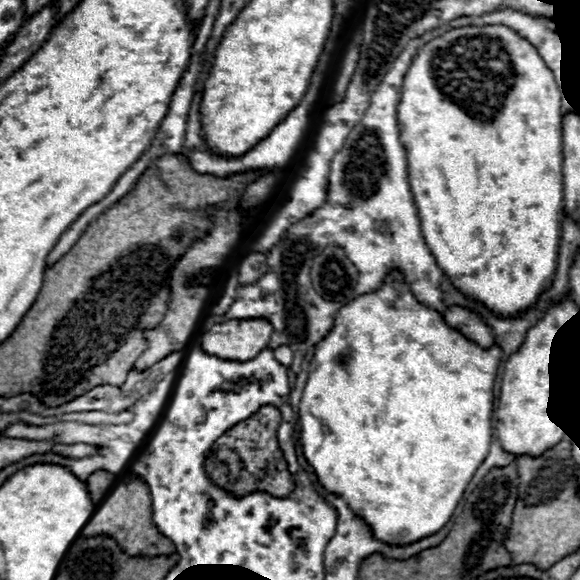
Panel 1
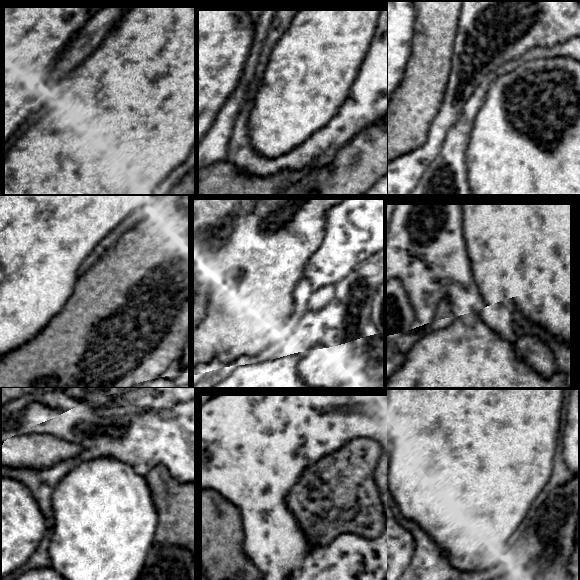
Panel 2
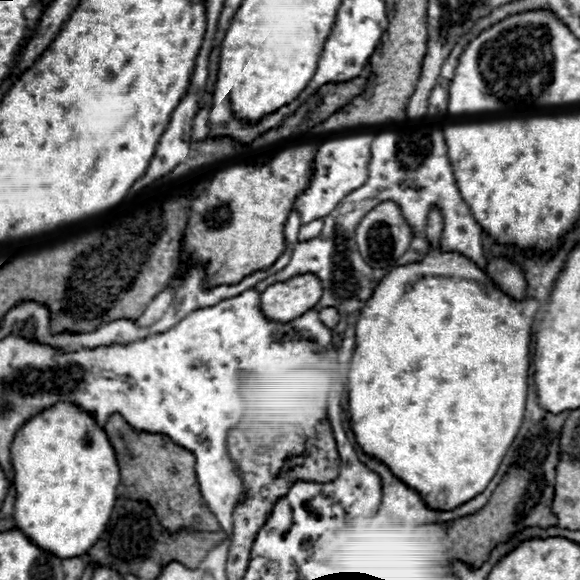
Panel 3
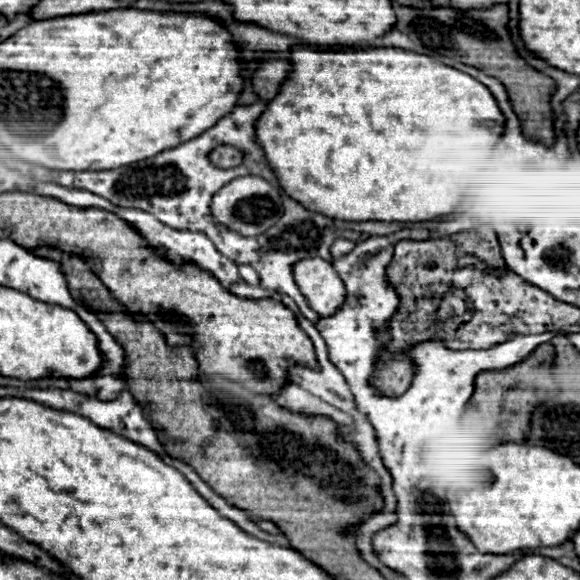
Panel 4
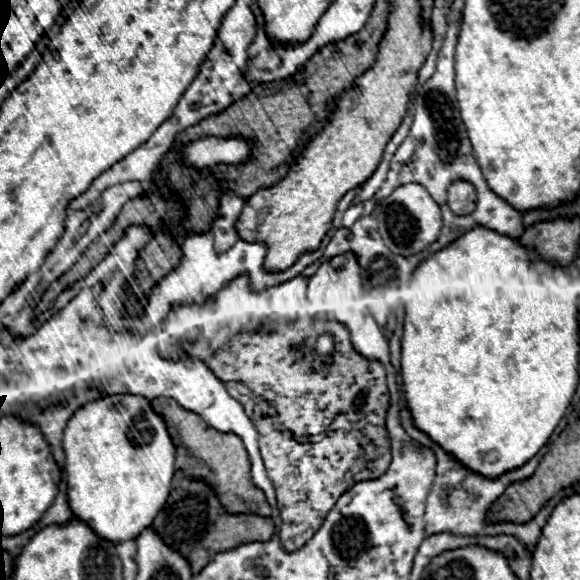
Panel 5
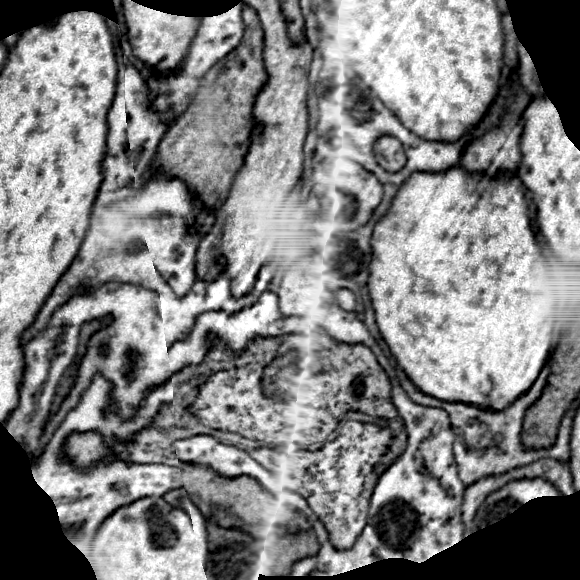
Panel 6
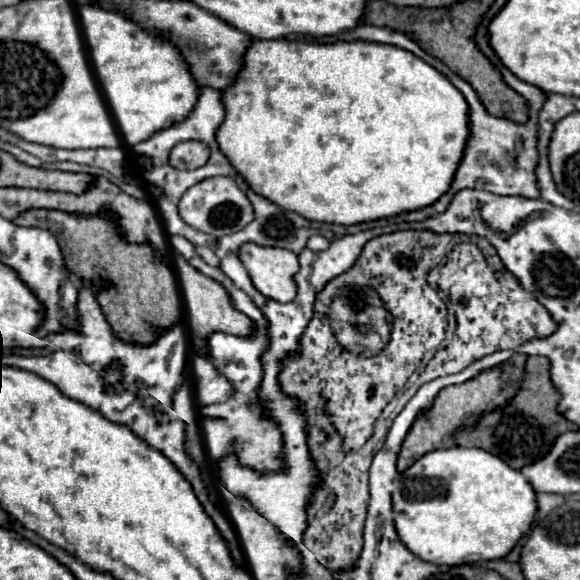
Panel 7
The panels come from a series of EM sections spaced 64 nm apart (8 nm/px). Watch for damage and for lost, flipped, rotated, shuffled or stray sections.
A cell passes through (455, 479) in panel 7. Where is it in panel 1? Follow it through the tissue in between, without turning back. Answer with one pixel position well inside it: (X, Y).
(43, 527)

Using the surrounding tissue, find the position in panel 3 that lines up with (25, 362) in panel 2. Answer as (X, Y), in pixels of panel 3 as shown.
(3, 299)

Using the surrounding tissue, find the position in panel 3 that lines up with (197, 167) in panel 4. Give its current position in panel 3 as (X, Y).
(426, 181)

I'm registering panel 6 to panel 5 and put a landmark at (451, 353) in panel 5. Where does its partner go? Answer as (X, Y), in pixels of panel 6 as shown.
(426, 314)

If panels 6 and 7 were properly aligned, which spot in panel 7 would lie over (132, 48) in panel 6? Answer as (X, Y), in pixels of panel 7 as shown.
(36, 352)

